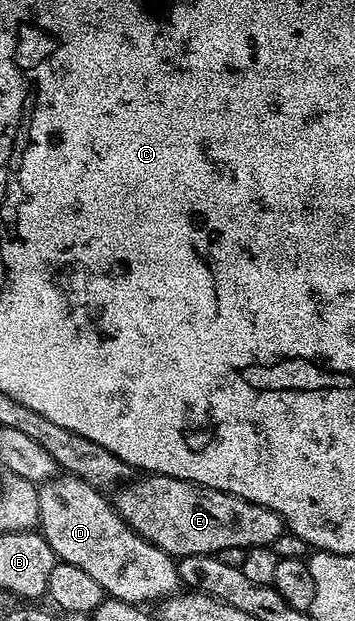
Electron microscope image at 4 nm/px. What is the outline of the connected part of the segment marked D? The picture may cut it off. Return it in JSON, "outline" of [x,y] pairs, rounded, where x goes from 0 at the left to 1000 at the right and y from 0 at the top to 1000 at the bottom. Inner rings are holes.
{"outline":[[[163,762],[152,771],[135,771],[130,778],[113,779],[104,792],[115,828],[110,853],[124,862],[132,878],[144,878],[169,905],[214,910],[217,915],[237,916],[259,932],[279,936],[299,960],[361,971],[420,974],[408,971],[439,973],[501,950],[504,934],[490,895],[425,878],[425,871],[392,865],[392,858],[380,858],[363,850],[358,839],[346,839],[346,833],[310,805],[285,799],[293,795],[276,786],[245,781],[245,775],[208,765]]]}

